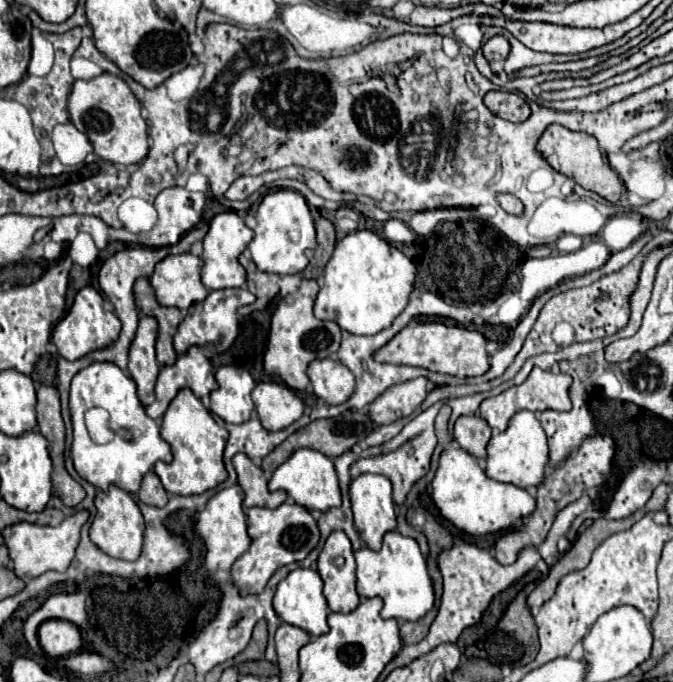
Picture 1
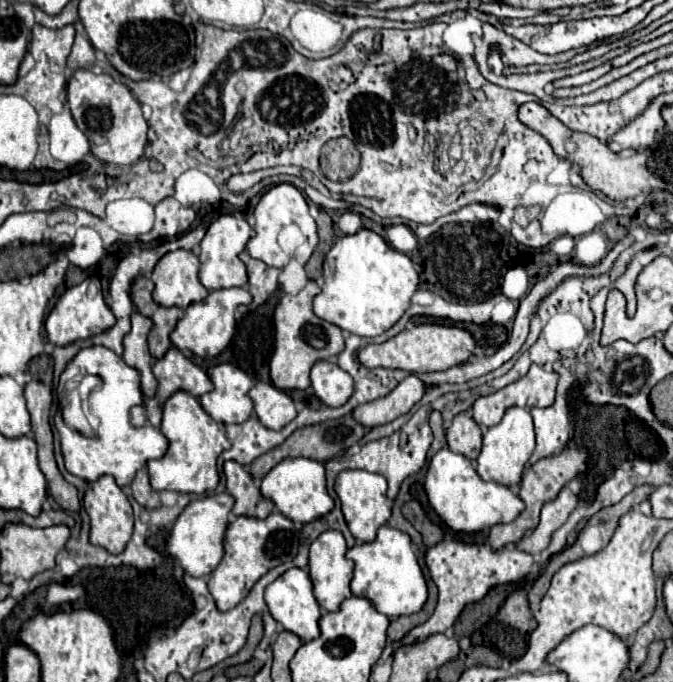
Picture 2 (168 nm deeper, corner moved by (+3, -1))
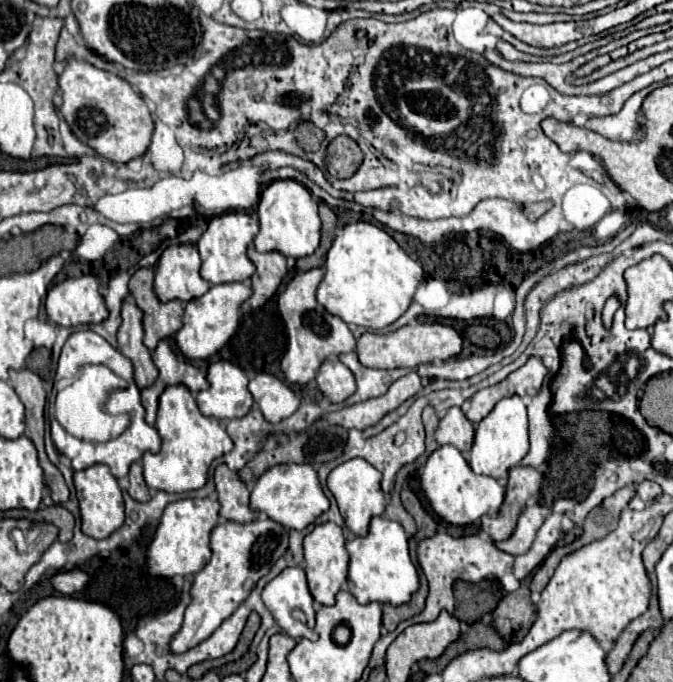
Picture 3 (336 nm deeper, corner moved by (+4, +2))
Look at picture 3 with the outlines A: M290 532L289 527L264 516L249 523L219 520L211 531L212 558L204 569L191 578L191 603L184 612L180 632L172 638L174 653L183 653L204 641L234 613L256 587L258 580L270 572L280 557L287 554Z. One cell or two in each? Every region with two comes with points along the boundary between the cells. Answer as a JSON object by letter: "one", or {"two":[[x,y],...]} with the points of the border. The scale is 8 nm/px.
{"A":"one"}

